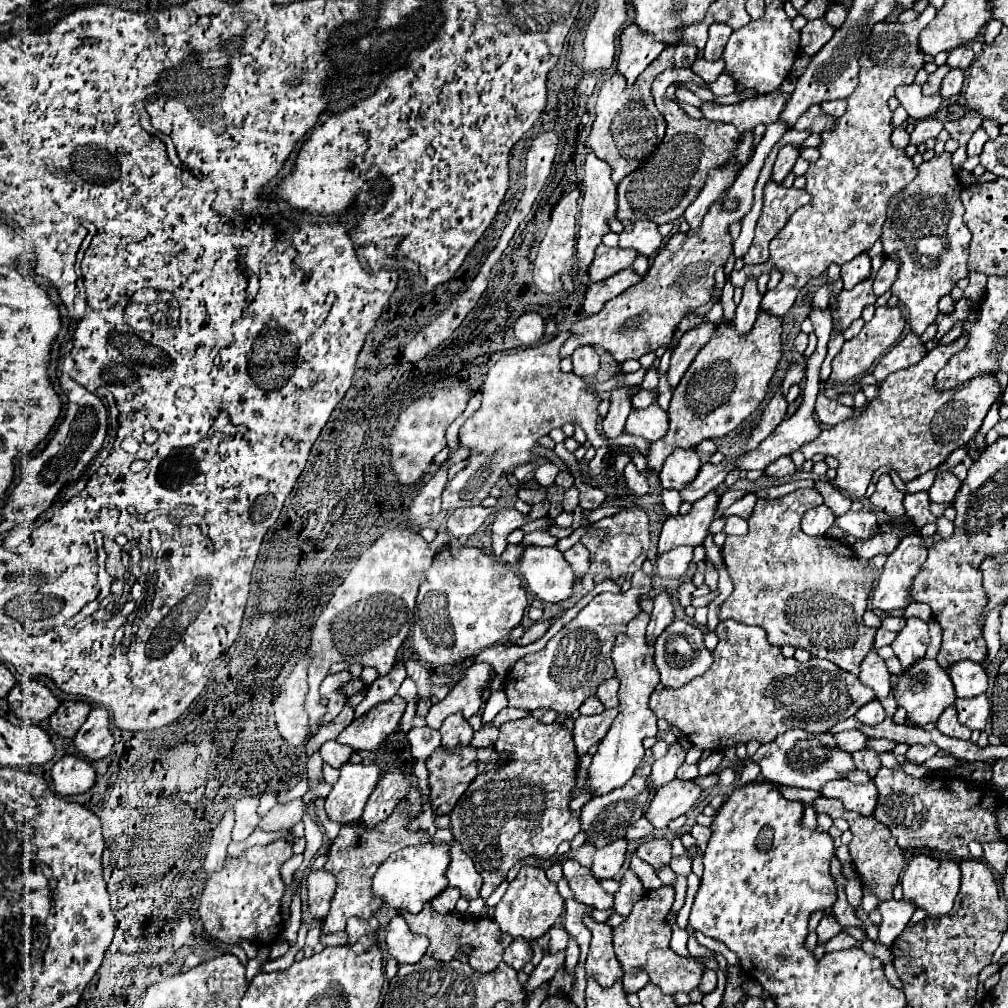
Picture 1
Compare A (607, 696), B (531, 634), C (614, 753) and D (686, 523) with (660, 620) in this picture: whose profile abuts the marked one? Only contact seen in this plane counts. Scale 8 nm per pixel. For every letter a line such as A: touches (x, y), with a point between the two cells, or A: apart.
A: apart
B: apart
C: touches (644, 631)
D: apart

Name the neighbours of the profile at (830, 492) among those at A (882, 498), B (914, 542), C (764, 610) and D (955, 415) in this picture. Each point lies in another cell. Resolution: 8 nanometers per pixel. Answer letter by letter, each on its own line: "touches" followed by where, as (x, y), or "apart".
A: apart
B: apart
C: touches (819, 493)
D: touches (841, 491)

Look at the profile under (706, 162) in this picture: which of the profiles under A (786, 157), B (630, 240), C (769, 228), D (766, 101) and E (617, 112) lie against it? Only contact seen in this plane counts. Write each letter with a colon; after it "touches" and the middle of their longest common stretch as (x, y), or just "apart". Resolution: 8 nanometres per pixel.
A: apart
B: touches (647, 219)
C: apart
D: touches (732, 126)
E: touches (659, 113)

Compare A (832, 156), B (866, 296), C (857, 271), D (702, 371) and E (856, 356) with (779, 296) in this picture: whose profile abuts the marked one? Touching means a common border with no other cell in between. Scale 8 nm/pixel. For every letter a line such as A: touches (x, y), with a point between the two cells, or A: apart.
A: touches (795, 277)
B: apart
C: apart
D: touches (771, 312)
E: apart

